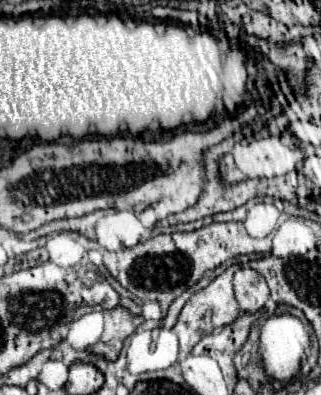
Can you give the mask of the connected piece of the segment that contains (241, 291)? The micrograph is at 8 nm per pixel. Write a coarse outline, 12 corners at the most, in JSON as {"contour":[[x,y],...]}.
{"contour":[[251,268],[237,270],[235,298],[253,314],[269,300],[265,278]]}

